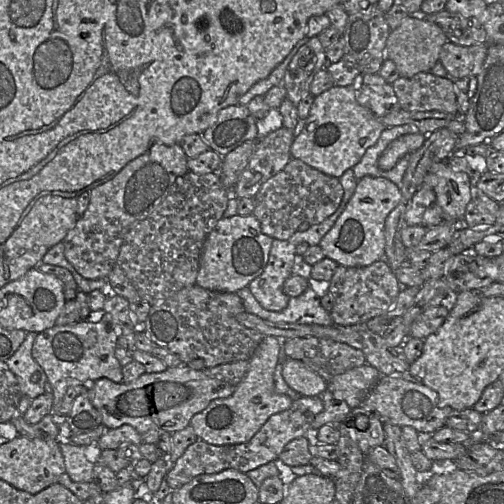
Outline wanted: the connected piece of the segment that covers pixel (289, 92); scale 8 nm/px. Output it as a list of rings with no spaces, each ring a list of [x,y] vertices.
[[[318,36],[308,39],[294,54],[283,78],[286,98],[296,105],[310,94],[314,75],[328,64]]]

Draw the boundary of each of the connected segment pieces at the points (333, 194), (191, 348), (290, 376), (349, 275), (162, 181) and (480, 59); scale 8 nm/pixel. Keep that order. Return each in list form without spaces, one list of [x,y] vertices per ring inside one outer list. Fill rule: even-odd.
[[[291,158],[284,169],[269,178],[254,196],[255,208],[252,214],[260,222],[264,234],[273,239],[287,240],[303,222],[315,225],[331,216],[339,207],[343,193],[338,178]]]
[[[198,285],[185,287],[161,303],[153,305],[144,325],[145,334],[157,345],[179,356],[184,364],[202,359],[206,368],[250,360],[265,337],[257,330],[250,329],[236,319],[236,315],[245,311],[242,300],[236,293],[211,291]]]
[[[287,359],[282,376],[287,385],[301,396],[319,397],[327,390],[326,381],[300,360]]]
[[[385,259],[366,267],[346,267],[338,265],[328,285],[334,298],[330,316],[336,326],[351,326],[366,323],[384,315],[393,307],[400,292],[400,284]]]
[[[153,143],[144,154],[130,161],[113,178],[90,191],[90,202],[86,212],[77,219],[74,228],[63,240],[66,259],[86,279],[107,278],[115,265],[121,245],[130,229],[148,217],[165,199],[175,180],[188,171],[188,157],[180,144]]]
[[[447,41],[441,48],[439,62],[454,80],[477,76],[483,66],[487,54],[487,45],[475,44],[460,46]]]

